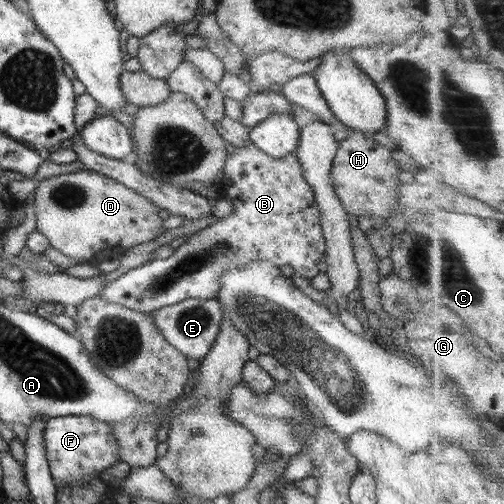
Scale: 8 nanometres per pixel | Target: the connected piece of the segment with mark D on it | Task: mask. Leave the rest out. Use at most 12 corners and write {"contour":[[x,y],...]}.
{"contour":[[85,168],[39,181],[34,230],[77,263],[119,258],[163,221]]}

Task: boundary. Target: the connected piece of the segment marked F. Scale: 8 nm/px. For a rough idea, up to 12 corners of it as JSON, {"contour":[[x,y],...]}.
{"contour":[[90,416],[41,430],[56,491],[119,460],[111,426]]}

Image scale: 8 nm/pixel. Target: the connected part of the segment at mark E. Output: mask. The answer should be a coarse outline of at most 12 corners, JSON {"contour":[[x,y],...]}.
{"contour":[[185,299],[153,312],[171,347],[202,359],[219,332],[213,299]]}

